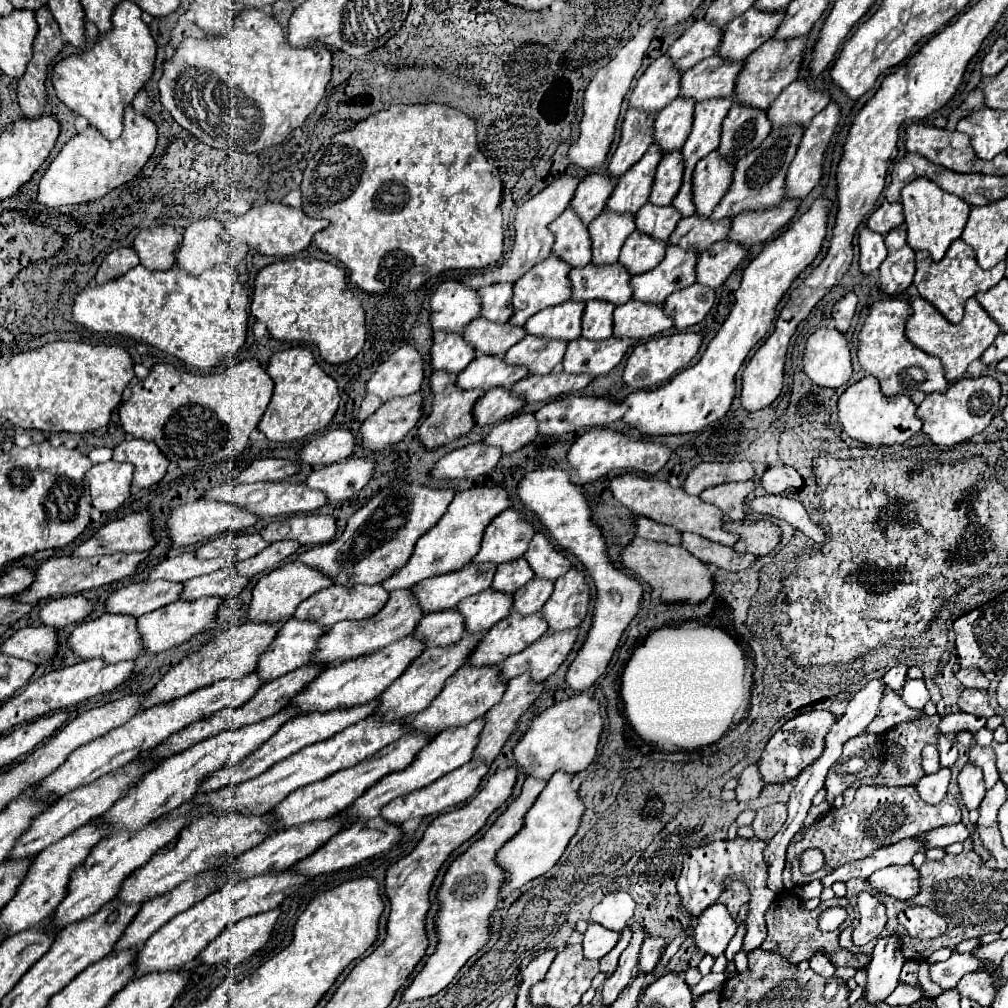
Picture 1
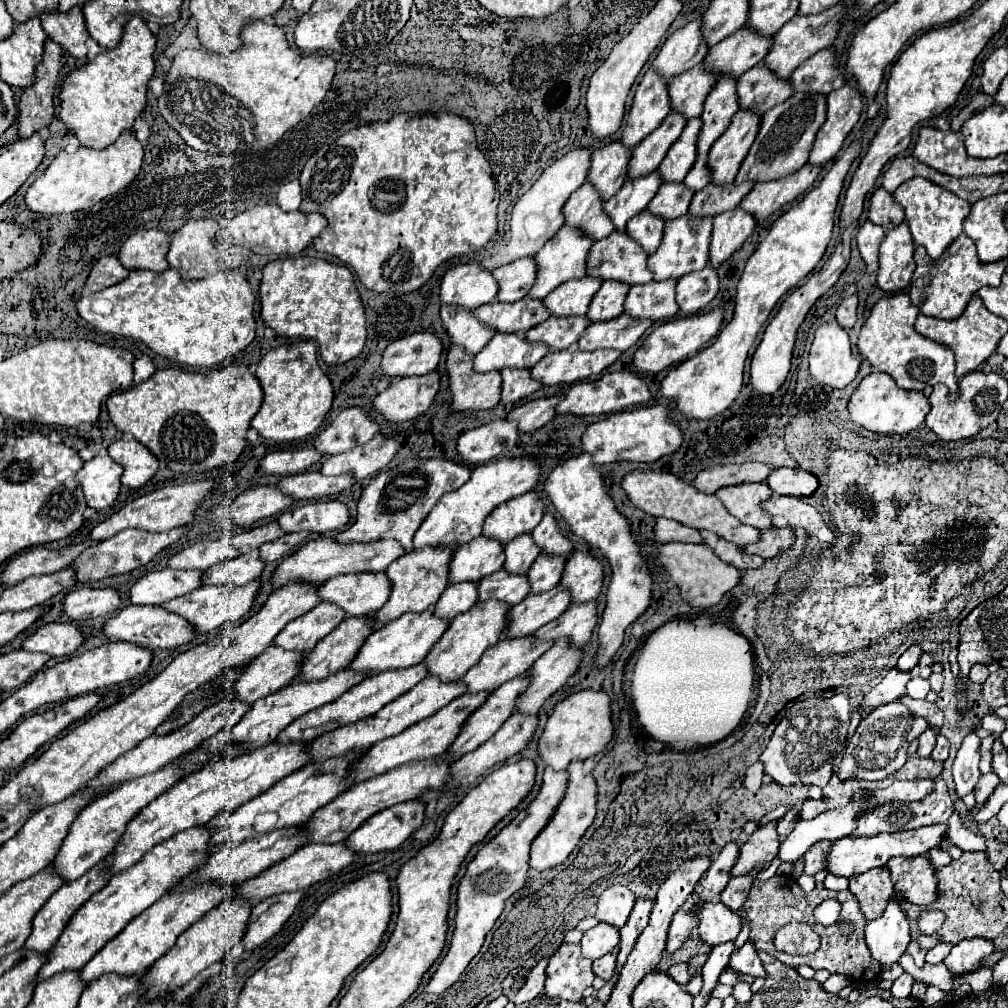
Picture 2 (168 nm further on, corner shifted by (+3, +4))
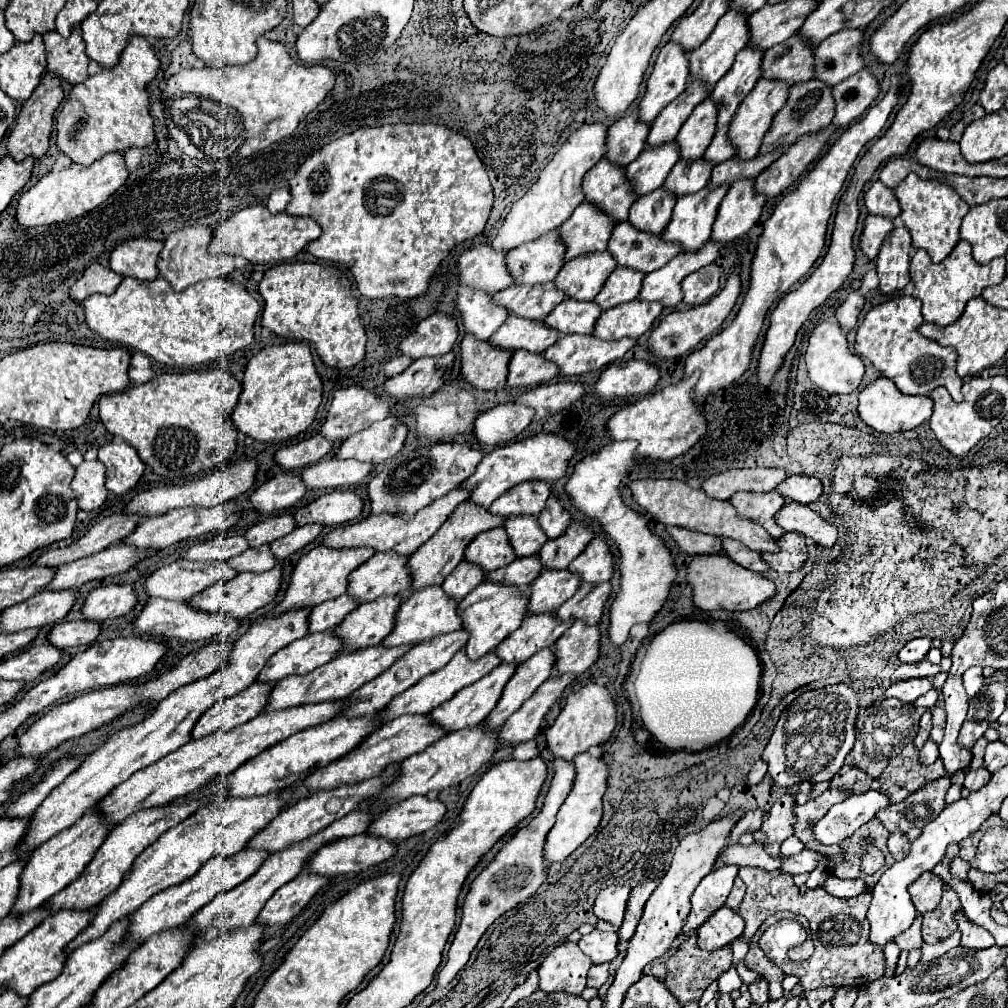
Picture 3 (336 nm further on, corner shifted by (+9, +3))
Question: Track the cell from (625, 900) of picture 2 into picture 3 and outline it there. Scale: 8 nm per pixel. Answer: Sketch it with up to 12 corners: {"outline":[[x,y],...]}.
{"outline":[[628,885],[602,889],[594,915],[620,927]]}

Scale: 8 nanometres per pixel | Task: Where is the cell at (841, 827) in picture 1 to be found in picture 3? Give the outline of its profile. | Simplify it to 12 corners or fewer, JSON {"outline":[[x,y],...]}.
{"outline":[[950,777],[884,807],[888,831],[922,829],[944,809]]}

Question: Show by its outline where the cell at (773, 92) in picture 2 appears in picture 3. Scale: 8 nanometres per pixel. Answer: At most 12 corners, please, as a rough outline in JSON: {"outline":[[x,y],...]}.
{"outline":[[796,35],[770,47],[762,79],[812,79],[812,47]]}

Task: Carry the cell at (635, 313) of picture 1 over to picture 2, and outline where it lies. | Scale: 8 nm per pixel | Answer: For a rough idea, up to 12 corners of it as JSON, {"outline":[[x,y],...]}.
{"outline":[[676,278],[632,286],[624,312],[676,316]]}

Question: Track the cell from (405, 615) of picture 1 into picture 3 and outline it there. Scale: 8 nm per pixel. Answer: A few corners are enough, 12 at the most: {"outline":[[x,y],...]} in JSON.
{"outline":[[460,503],[408,557],[410,595],[440,587],[500,517]]}

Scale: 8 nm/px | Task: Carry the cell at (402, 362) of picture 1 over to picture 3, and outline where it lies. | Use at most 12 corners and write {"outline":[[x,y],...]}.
{"outline":[[430,315],[398,353],[412,361],[444,355],[452,349],[454,319]]}

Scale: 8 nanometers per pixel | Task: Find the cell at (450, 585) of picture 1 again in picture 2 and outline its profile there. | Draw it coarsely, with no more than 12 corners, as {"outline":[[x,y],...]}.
{"outline":[[478,536],[458,546],[450,584],[502,570],[504,546]]}

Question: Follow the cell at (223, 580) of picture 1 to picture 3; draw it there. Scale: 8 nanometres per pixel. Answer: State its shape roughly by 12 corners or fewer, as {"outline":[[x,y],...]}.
{"outline":[[270,547],[246,549],[228,559],[232,569],[264,573],[276,565]]}

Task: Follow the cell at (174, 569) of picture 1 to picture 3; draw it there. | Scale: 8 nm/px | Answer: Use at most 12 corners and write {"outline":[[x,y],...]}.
{"outline":[[242,535],[190,547],[186,561],[228,561],[248,549]]}

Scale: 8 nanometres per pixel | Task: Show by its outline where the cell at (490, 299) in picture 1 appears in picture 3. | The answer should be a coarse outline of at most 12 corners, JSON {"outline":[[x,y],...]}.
{"outline":[[556,231],[508,251],[516,285],[550,283],[562,269]]}

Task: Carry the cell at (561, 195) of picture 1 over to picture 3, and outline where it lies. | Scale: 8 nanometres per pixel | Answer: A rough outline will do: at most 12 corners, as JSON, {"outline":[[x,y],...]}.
{"outline":[[582,125],[512,205],[494,249],[540,239],[584,199],[606,125]]}

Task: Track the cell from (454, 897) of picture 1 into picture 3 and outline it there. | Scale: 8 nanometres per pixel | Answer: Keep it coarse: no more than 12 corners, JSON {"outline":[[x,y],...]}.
{"outline":[[554,761],[540,813],[502,845],[472,881],[446,987],[484,931],[544,883],[542,845],[574,783]]}

